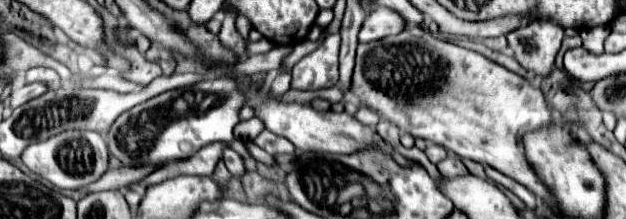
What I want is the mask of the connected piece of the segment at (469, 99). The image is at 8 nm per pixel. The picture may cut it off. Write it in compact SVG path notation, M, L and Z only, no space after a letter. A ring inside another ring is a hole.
M407 25L397 35L357 47L351 93L359 97L359 101L363 101L367 107L375 109L383 119L395 123L401 131L443 145L445 149L457 153L461 159L471 159L483 165L491 165L497 171L505 173L507 177L531 189L545 203L551 201L547 189L535 177L523 155L521 137L527 131L547 125L553 117L547 111L545 97L539 91L539 87L527 83L521 75L507 71L505 67L485 59L475 51L463 49L449 41L441 41L433 37L429 31L421 29L419 25Z

